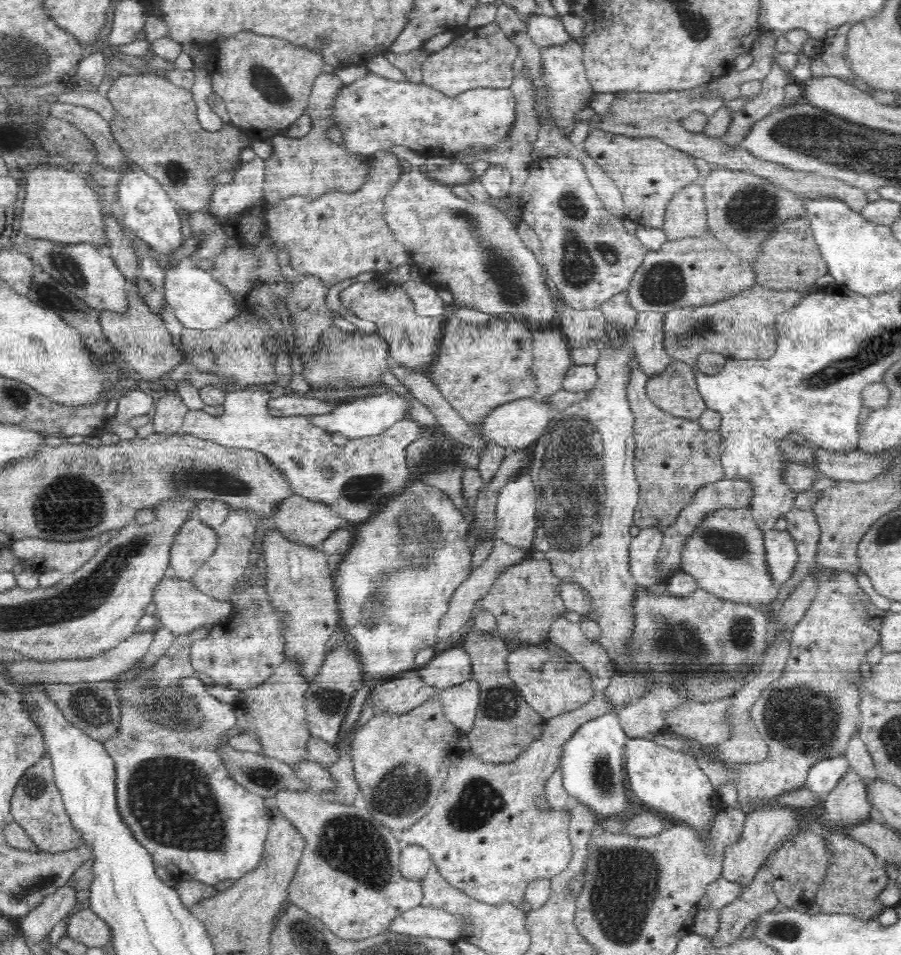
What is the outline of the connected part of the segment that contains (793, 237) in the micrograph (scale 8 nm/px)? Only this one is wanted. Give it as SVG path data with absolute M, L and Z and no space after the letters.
M803 216L790 218L782 226L776 227L771 237L766 239L757 258L750 262L756 275L756 283L774 291L794 290L806 294L816 282L817 275L829 272L812 234L809 220Z

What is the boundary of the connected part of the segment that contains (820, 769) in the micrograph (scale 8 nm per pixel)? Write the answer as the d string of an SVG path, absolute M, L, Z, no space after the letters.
M834 756L826 758L814 764L808 771L804 786L817 793L828 794L834 790L838 780L842 780L842 774L851 768L845 756Z

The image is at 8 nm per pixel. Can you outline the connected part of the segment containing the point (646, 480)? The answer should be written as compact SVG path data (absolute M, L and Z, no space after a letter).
M630 360L632 371L626 387L627 399L634 413L633 431L635 434L634 470L639 482L639 500L634 511L634 524L640 529L648 527L663 529L669 527L679 515L679 512L693 499L699 488L704 484L712 484L724 479L724 467L721 463L721 436L718 430L705 430L697 420L686 420L672 416L658 408L646 394L648 378L644 371L638 370L637 360Z

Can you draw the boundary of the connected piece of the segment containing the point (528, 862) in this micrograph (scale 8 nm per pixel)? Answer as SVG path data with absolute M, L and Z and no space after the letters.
M596 692L592 700L584 706L545 721L540 738L510 762L486 764L476 754L460 757L449 768L446 782L441 786L432 810L410 828L396 833L396 839L402 845L417 844L425 848L430 853L433 864L438 867L440 875L454 889L465 892L470 898L489 905L513 903L514 907L525 910L523 900L528 883L534 879L551 879L566 870L573 856L569 840L570 811L544 811L535 802L544 797L545 784L557 769L562 758L562 748L574 736L574 732L585 722L610 712L617 713L622 708L624 706L616 708L603 693Z

